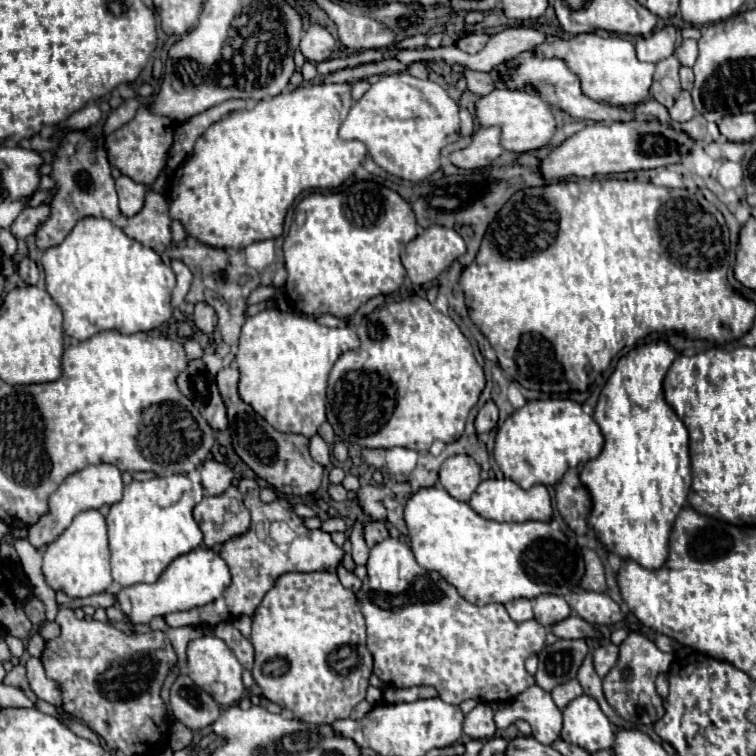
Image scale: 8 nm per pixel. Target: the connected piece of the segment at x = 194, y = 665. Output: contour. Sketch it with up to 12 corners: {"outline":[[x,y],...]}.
{"outline":[[214,634],[188,644],[188,676],[218,704],[238,704],[242,666]]}

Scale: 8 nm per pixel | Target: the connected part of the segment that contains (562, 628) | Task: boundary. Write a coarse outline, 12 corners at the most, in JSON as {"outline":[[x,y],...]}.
{"outline":[[568,616],[552,624],[558,638],[600,638],[586,620]]}

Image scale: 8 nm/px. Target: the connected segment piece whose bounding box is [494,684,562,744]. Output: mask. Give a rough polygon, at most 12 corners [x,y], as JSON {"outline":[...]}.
{"outline":[[536,684],[494,712],[508,728],[518,718],[542,744],[560,738],[562,712]]}

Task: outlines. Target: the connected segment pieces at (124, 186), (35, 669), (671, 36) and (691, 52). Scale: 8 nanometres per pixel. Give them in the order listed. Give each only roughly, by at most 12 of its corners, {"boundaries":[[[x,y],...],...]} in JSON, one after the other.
{"boundaries":[[[128,176],[116,180],[120,210],[134,216],[144,206],[150,186],[136,184]],[[38,658],[26,662],[28,682],[40,700],[62,706],[58,684],[46,678]],[[676,28],[642,36],[636,52],[642,62],[660,62],[674,54]],[[682,40],[676,58],[682,66],[694,66],[696,40]]]}

